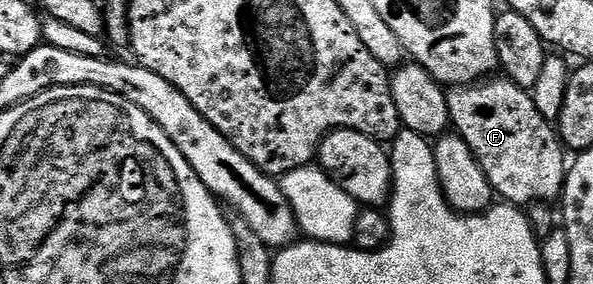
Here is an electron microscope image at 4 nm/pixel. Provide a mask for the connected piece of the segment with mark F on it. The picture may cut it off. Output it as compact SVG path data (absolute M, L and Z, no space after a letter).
M489 77L480 85L454 87L448 92L448 97L450 124L455 128L456 134L461 135L467 145L471 145L471 153L475 153L483 173L487 173L487 181L491 181L494 196L514 205L544 203L560 196L565 189L567 151L554 124L547 118L546 112L538 107L530 92L516 87L507 78Z

